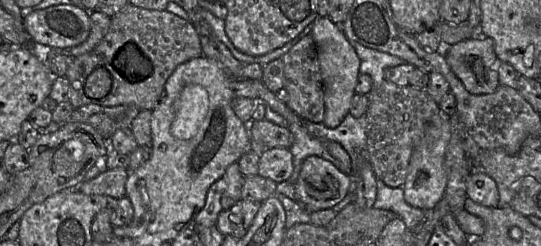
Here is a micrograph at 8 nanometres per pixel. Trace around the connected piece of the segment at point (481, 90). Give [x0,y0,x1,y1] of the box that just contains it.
[442,34,499,95]

